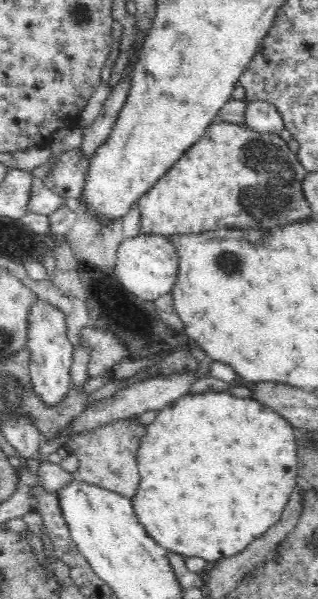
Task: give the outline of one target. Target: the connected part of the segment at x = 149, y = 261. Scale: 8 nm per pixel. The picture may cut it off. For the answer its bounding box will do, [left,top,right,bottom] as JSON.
[111,233,179,301]

